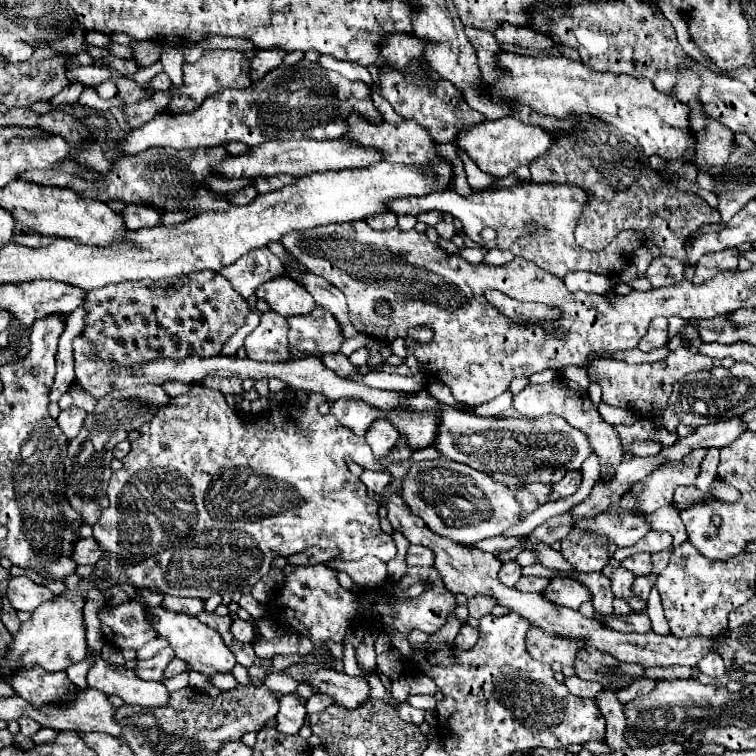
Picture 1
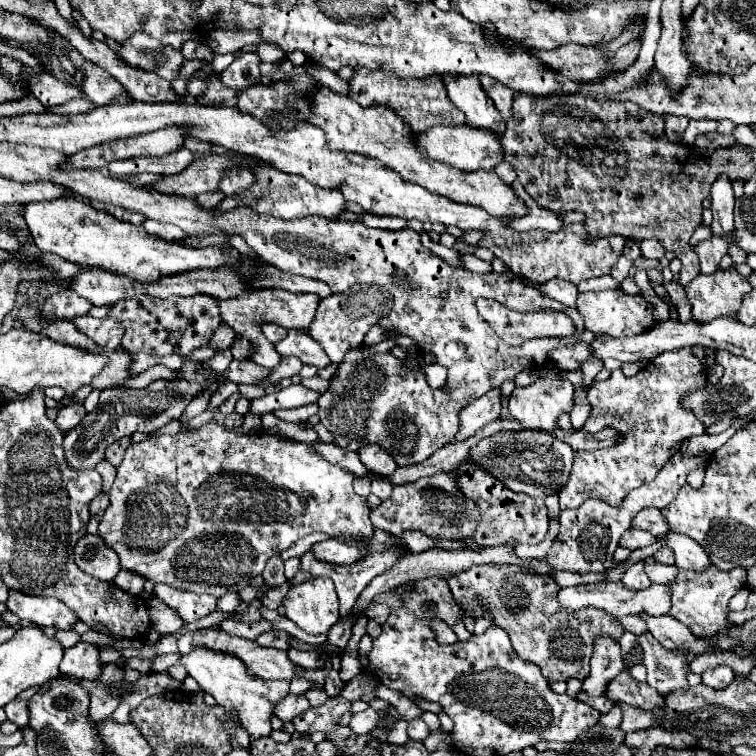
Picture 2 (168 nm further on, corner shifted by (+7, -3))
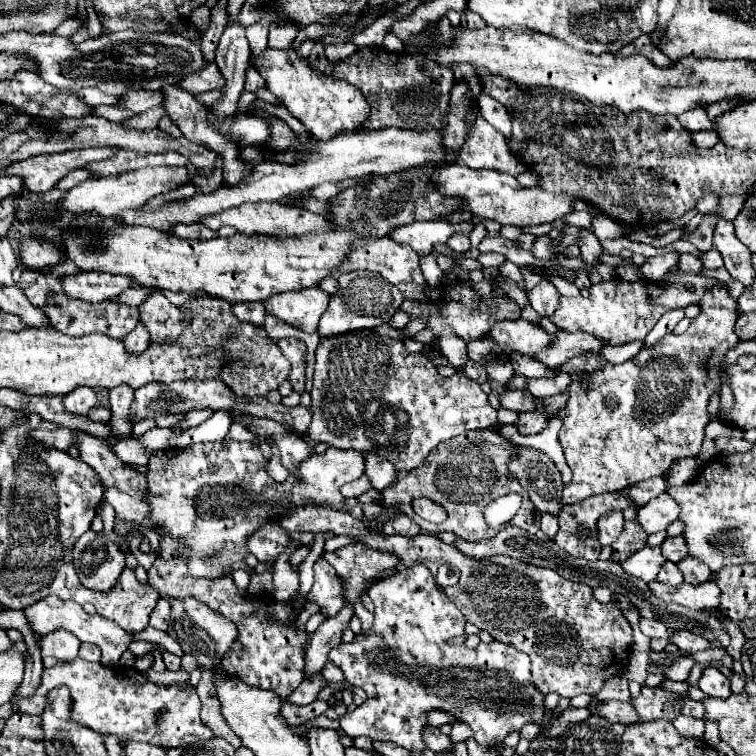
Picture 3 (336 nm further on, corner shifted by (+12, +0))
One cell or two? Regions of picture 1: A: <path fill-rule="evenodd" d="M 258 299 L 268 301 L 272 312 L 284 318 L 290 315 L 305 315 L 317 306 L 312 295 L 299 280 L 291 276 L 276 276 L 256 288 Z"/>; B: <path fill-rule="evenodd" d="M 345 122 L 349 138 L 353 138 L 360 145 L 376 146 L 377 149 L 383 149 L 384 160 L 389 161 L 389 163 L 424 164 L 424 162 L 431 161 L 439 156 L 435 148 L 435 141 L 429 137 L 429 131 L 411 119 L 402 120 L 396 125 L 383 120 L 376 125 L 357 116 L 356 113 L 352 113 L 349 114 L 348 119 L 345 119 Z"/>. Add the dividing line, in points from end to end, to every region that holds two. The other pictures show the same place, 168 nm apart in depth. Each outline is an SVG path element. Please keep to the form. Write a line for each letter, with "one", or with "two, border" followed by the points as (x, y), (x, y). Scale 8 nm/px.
A: one
B: one

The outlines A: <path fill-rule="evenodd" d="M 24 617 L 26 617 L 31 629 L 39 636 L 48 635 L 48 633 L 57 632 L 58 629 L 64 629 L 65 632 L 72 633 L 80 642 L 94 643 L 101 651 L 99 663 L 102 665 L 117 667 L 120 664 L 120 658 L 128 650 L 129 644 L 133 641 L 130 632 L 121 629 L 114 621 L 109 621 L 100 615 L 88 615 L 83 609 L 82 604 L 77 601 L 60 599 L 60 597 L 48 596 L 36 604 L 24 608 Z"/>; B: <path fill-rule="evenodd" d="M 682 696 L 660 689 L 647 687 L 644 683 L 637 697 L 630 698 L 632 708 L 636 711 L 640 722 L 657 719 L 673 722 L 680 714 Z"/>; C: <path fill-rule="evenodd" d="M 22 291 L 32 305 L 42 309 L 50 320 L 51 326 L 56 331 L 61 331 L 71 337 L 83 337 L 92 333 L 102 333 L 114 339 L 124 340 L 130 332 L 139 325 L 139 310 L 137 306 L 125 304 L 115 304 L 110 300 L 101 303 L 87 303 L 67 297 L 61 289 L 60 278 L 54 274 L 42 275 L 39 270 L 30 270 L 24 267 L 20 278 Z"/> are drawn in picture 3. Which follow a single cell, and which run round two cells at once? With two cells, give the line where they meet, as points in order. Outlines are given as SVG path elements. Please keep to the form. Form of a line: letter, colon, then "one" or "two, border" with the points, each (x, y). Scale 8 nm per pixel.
A: one
B: one
C: one

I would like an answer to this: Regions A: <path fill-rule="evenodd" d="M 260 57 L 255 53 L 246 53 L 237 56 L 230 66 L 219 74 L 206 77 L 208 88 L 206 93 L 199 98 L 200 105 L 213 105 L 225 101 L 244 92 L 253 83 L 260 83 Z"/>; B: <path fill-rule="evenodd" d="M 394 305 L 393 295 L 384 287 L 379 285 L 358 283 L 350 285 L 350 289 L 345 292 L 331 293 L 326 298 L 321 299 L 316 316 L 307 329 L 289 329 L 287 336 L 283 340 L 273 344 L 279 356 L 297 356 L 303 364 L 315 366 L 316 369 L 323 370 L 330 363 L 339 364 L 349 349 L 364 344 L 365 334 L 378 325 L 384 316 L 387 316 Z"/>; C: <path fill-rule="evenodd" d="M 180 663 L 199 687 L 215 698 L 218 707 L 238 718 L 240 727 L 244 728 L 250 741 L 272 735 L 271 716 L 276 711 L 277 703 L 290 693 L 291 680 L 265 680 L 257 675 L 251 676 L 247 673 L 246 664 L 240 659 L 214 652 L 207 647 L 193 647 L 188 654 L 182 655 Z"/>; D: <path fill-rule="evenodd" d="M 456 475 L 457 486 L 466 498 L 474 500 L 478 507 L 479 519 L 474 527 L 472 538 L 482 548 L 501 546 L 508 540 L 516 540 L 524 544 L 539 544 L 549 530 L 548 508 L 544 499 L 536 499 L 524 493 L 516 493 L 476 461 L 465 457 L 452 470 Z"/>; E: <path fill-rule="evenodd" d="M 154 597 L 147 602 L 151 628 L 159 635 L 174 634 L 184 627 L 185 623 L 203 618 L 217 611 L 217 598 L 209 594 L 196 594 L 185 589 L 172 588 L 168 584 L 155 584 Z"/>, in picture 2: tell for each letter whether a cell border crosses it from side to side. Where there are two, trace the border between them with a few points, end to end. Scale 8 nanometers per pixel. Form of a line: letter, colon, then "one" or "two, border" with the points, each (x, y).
A: two, border (217, 74), (216, 76), (225, 85), (237, 93)
B: two, border (306, 329), (323, 348), (330, 362)
C: one
D: one
E: two, border (154, 597), (172, 607), (184, 623)

